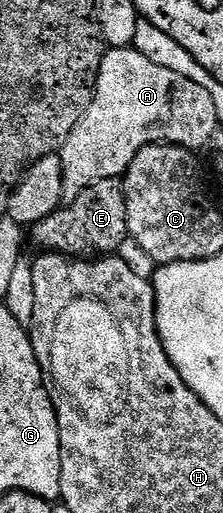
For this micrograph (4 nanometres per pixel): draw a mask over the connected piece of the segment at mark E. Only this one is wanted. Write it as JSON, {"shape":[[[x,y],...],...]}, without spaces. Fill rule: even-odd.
{"shape":[[[119,179],[103,180],[90,186],[78,199],[61,206],[44,221],[30,228],[30,236],[41,244],[41,249],[52,254],[73,258],[99,258],[119,253],[124,240],[129,239],[126,222],[126,198],[124,185]]]}

